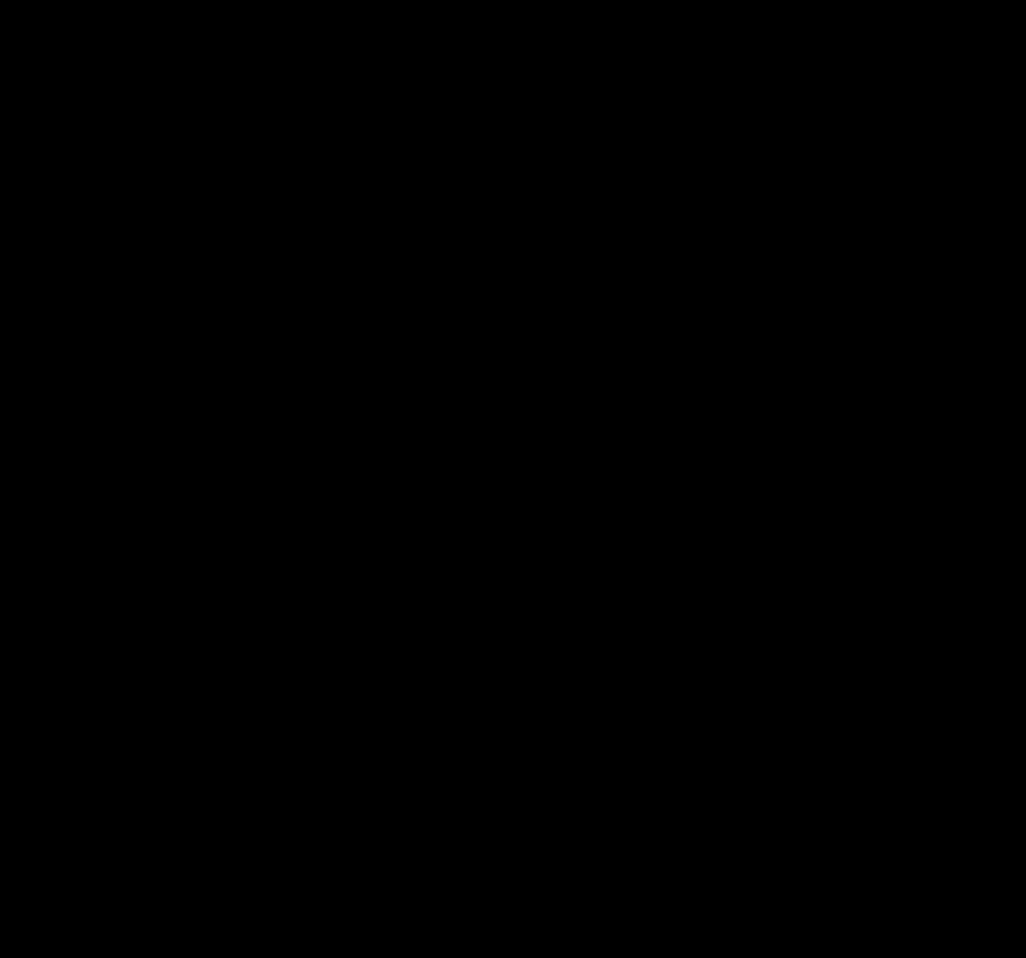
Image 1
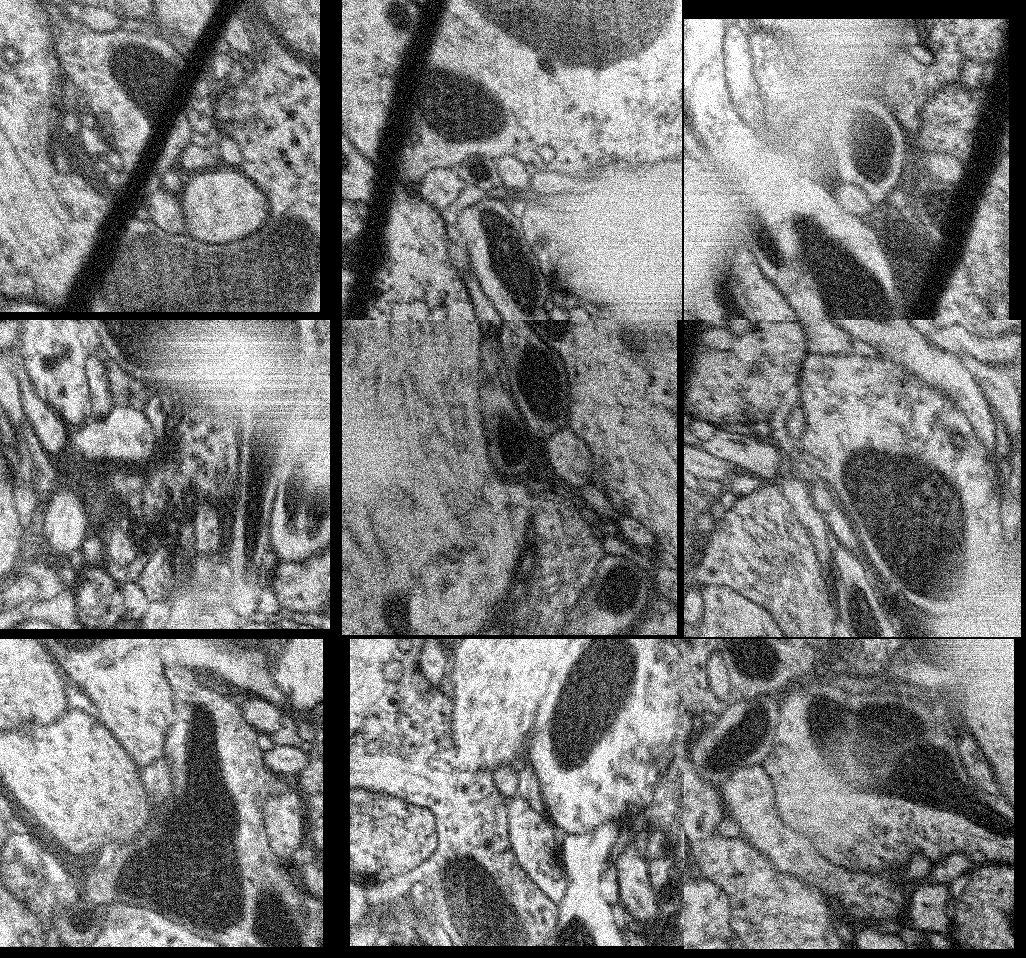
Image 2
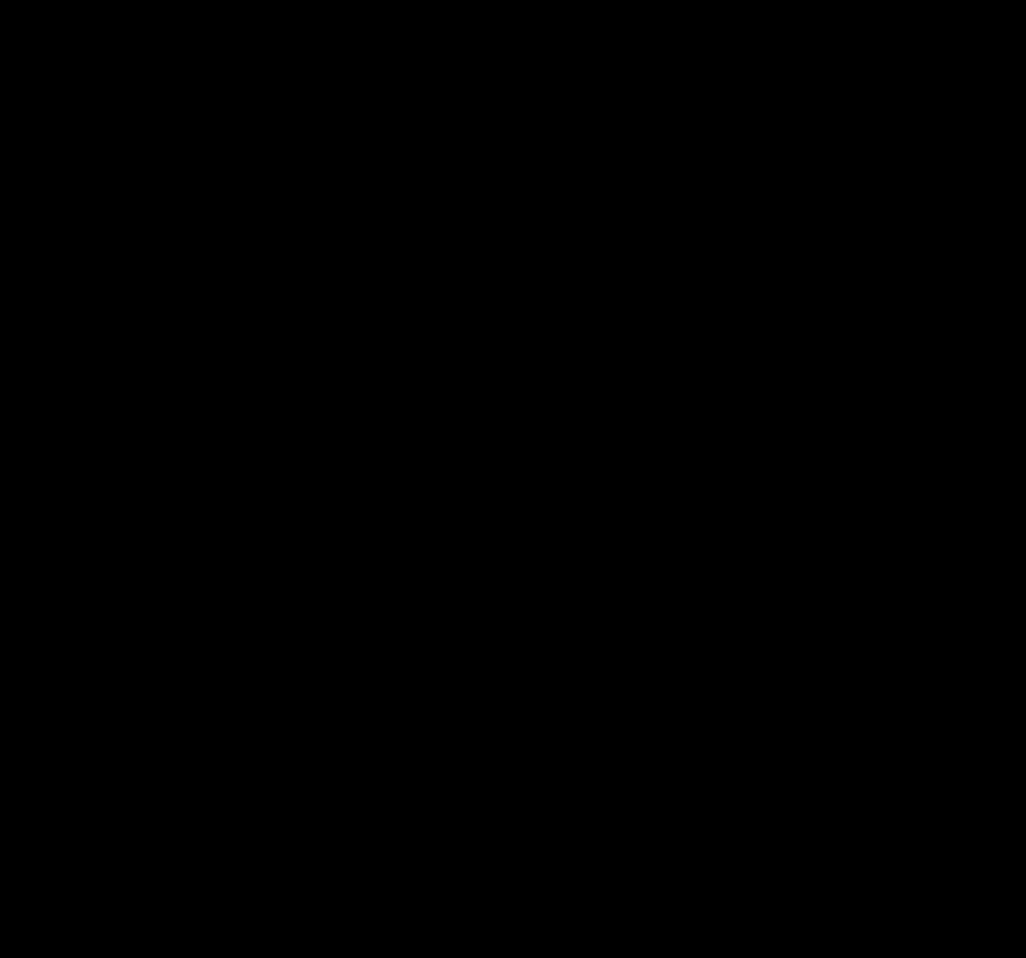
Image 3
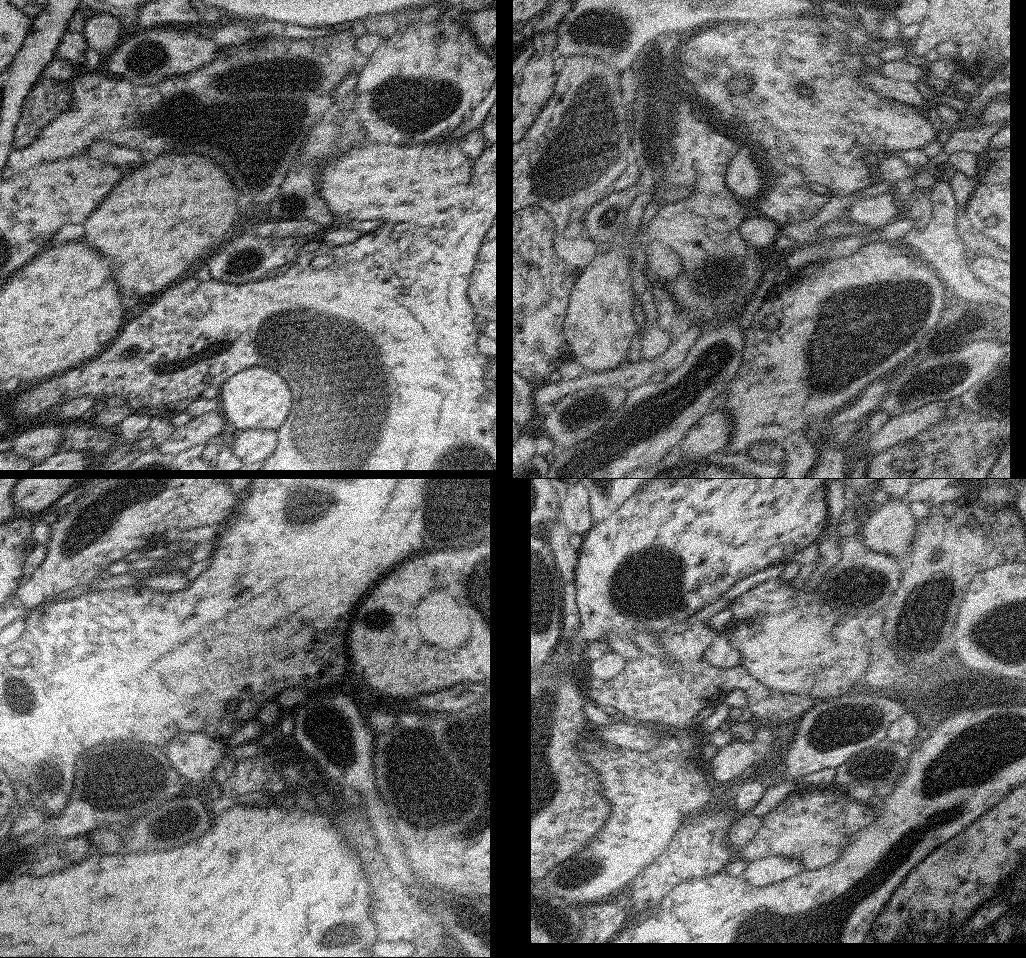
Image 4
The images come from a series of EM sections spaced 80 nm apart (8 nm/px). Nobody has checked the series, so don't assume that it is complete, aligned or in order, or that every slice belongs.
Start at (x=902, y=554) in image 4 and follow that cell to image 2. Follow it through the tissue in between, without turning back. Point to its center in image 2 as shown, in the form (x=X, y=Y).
(x=700, y=464)

